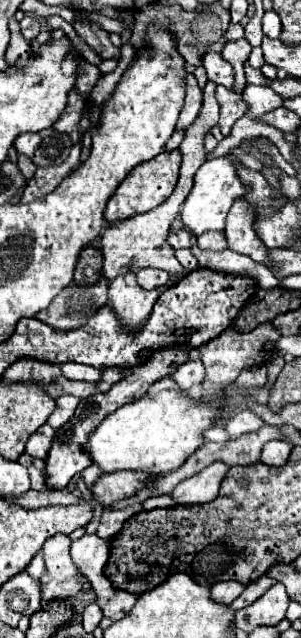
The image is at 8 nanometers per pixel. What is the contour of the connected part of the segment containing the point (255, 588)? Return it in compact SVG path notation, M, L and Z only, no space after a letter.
M263 575L263 577L259 577L257 581L253 581L253 583L249 583L247 585L247 589L231 603L231 607L233 609L243 609L243 607L247 607L247 605L251 605L253 601L257 601L269 587L273 585L273 579L271 577L267 577L267 575Z

